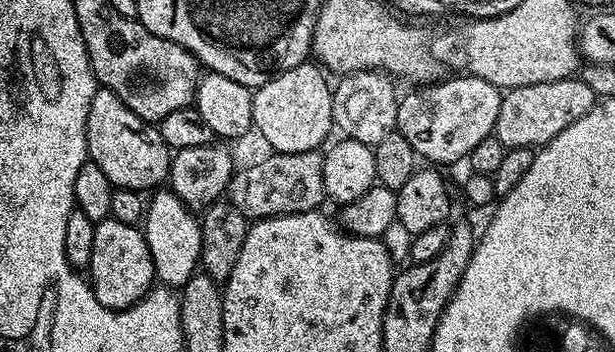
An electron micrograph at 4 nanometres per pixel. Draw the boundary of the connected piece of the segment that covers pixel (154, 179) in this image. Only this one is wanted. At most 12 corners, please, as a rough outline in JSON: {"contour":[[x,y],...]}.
{"contour":[[96,90],[87,157],[112,187],[140,193],[168,178],[156,124]]}

